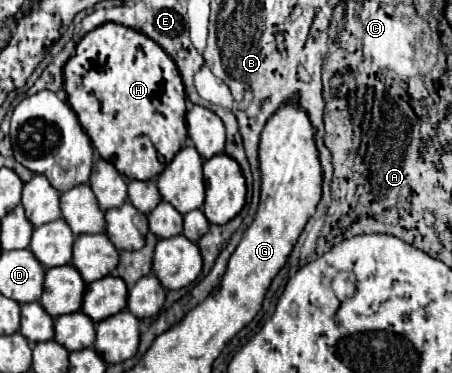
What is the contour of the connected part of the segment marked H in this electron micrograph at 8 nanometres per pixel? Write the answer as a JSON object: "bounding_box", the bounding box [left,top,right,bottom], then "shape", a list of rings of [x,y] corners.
{"bounding_box":[64,22,186,180],"shape":[[[108,22],[88,32],[64,68],[64,90],[96,152],[130,180],[156,178],[186,146],[186,92],[174,60],[146,34]]]}

